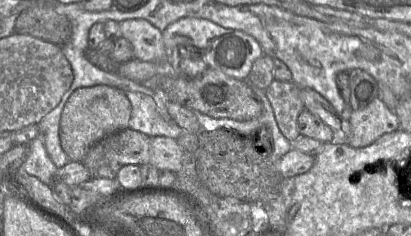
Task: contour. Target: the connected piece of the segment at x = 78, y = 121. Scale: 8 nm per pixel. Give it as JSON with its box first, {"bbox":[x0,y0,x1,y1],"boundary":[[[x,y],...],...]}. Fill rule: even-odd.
{"bbox":[59,85,132,161],"boundary":[[[97,85],[80,88],[69,99],[59,129],[60,144],[69,161],[82,161],[95,143],[129,127],[132,105],[125,93],[115,87]]]}

